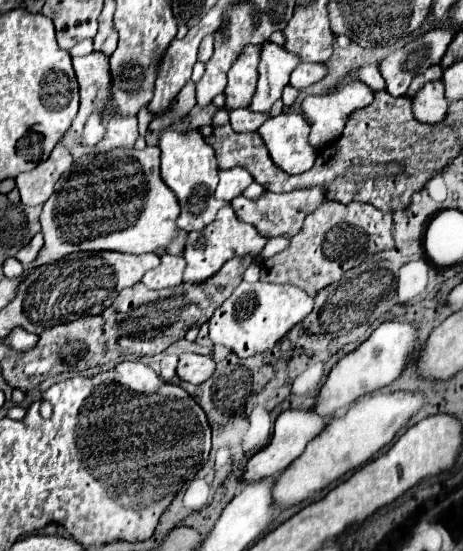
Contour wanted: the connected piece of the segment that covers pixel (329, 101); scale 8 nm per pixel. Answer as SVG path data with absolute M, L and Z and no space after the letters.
M350 74L344 76L344 82L336 84L334 88L330 88L330 90L324 92L324 94L306 96L304 102L300 104L300 112L302 112L304 118L310 122L308 142L310 142L314 148L320 148L320 146L326 146L326 144L334 142L334 140L342 134L342 128L344 128L346 118L350 116L350 112L354 112L354 108L364 108L364 106L368 106L372 100L374 100L374 90L372 90L366 82L362 82L360 78L350 76Z

